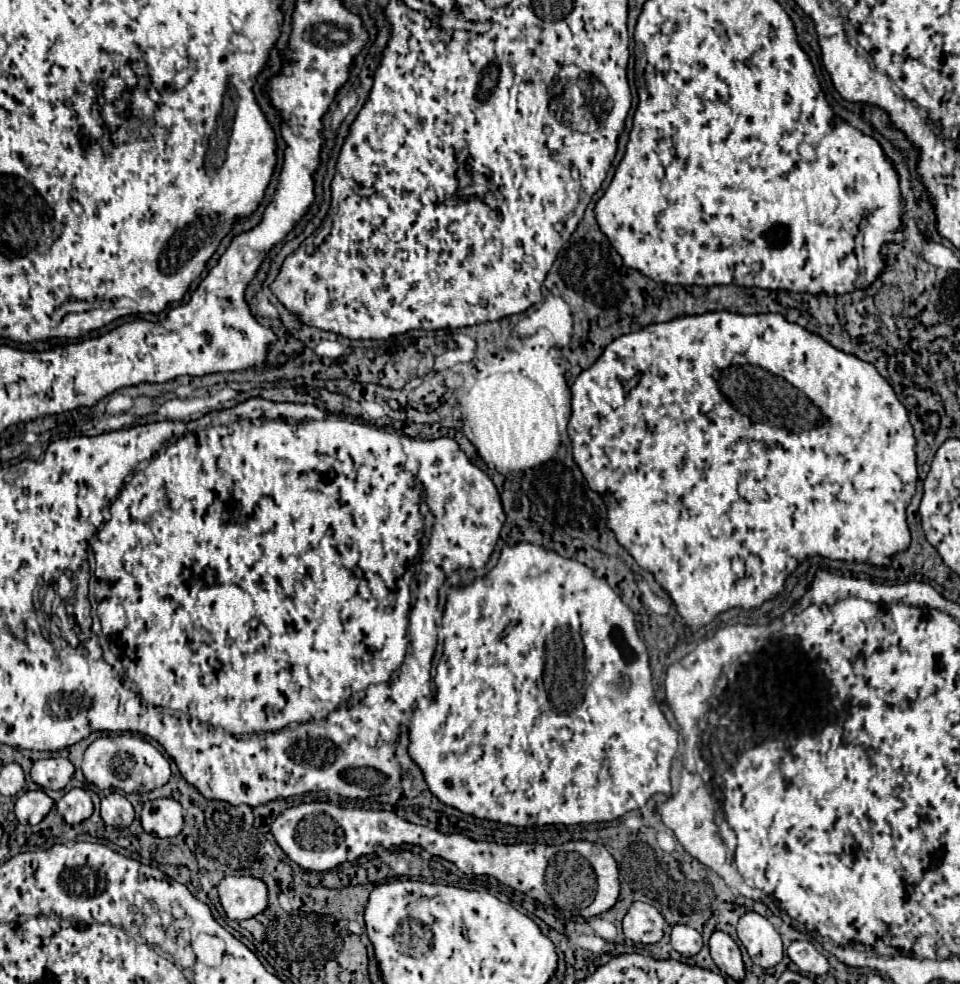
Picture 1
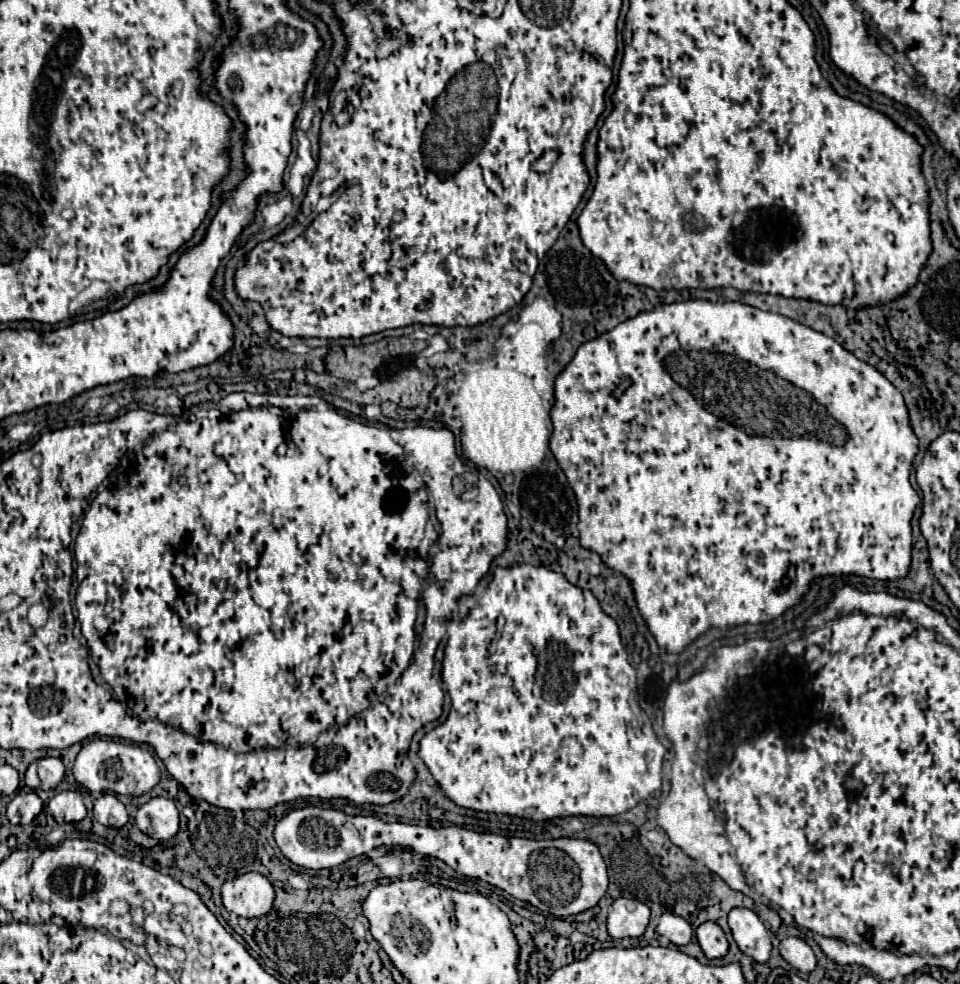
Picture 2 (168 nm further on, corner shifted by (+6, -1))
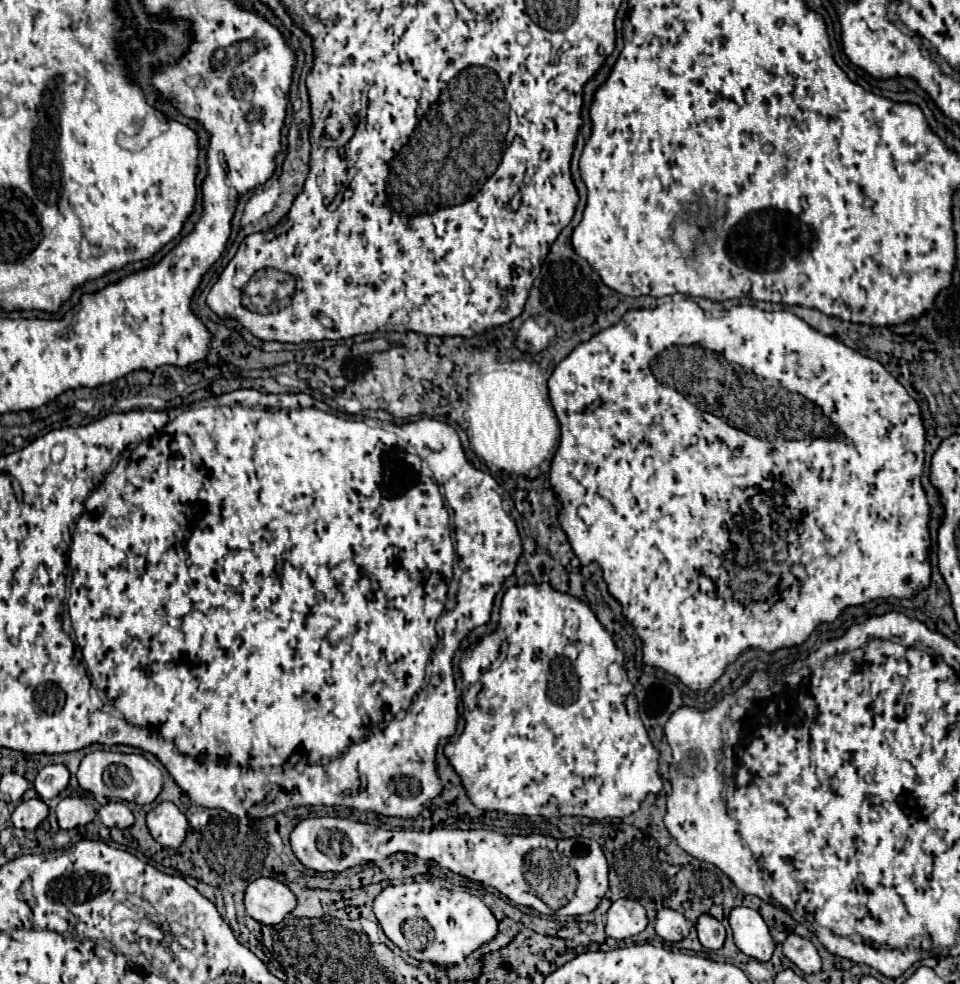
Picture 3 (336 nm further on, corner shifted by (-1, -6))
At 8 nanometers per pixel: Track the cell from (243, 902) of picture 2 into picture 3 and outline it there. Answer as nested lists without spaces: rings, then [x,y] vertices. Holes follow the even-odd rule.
[[[258,878],[246,888],[244,906],[246,914],[260,924],[278,924],[296,908],[296,896],[278,880]]]

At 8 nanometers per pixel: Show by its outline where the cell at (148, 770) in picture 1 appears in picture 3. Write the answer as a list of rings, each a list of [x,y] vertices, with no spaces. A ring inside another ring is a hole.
[[[106,750],[86,754],[80,762],[76,778],[80,788],[92,792],[94,796],[104,796],[108,800],[126,800],[136,804],[154,802],[162,790],[162,772],[140,754],[120,754]]]

